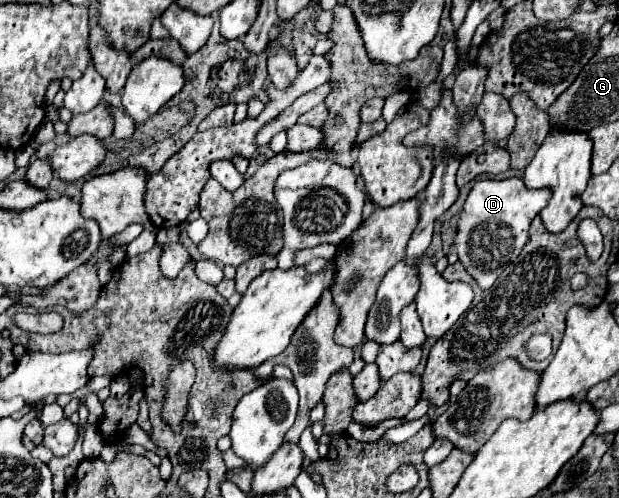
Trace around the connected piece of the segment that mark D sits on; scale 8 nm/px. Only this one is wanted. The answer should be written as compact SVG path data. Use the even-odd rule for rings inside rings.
M510 177L504 181L476 181L456 227L454 247L464 269L476 279L476 283L486 291L502 275L502 271L516 263L522 247L528 241L528 229L532 219L546 207L550 193L530 191L520 177Z

